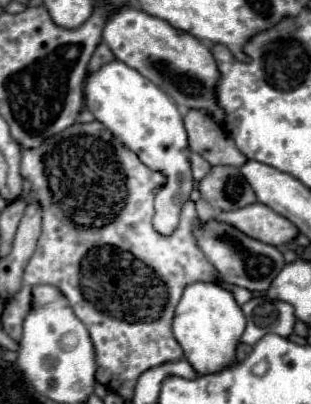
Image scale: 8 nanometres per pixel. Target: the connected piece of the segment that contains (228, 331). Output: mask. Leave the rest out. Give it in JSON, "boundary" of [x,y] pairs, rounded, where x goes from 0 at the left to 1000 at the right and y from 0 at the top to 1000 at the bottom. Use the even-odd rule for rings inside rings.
{"boundary":[[[617,700],[592,715],[592,730],[559,780],[559,834],[592,869],[592,889],[637,918],[637,928],[675,928],[675,918],[714,918],[759,894],[759,859],[772,849],[791,785],[759,755],[740,720],[688,700]]]}

